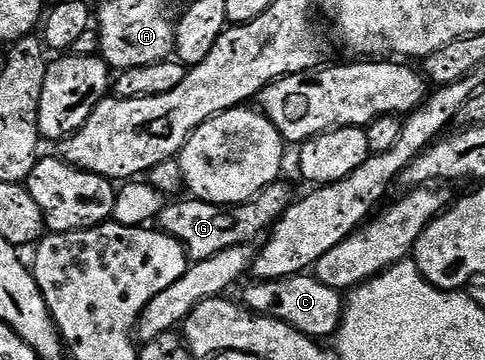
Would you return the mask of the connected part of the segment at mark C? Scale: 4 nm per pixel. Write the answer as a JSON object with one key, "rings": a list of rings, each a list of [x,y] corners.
{"rings":[[[310,273],[294,274],[281,280],[258,280],[250,283],[252,286],[241,297],[242,305],[252,310],[255,314],[264,314],[276,318],[278,322],[289,324],[297,328],[297,332],[308,334],[316,340],[330,339],[343,323],[343,308],[345,298],[340,291],[321,284]]]}

